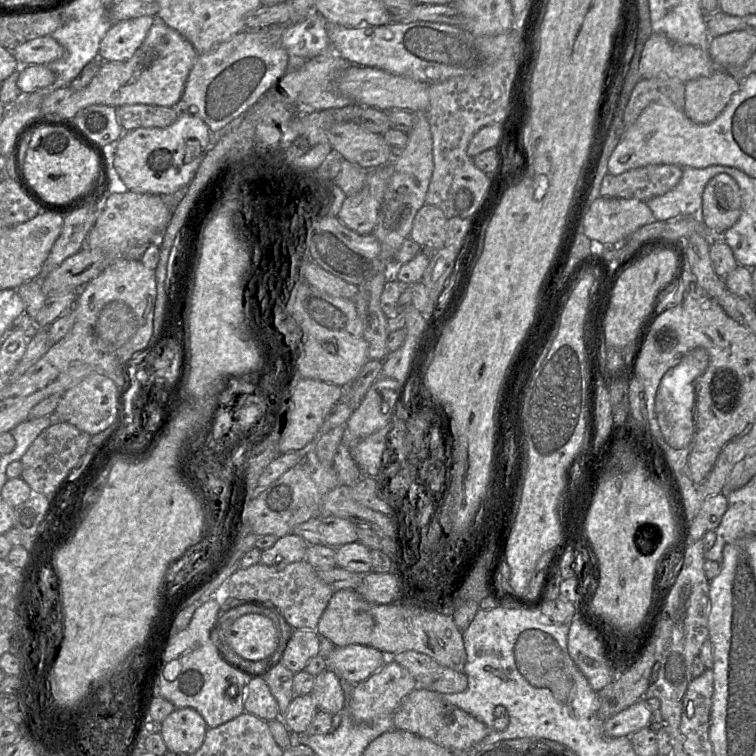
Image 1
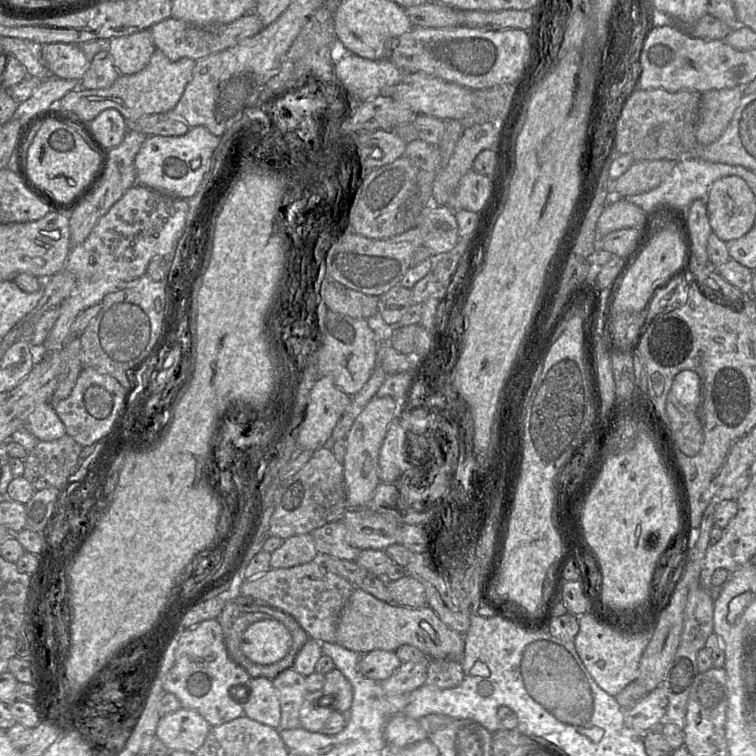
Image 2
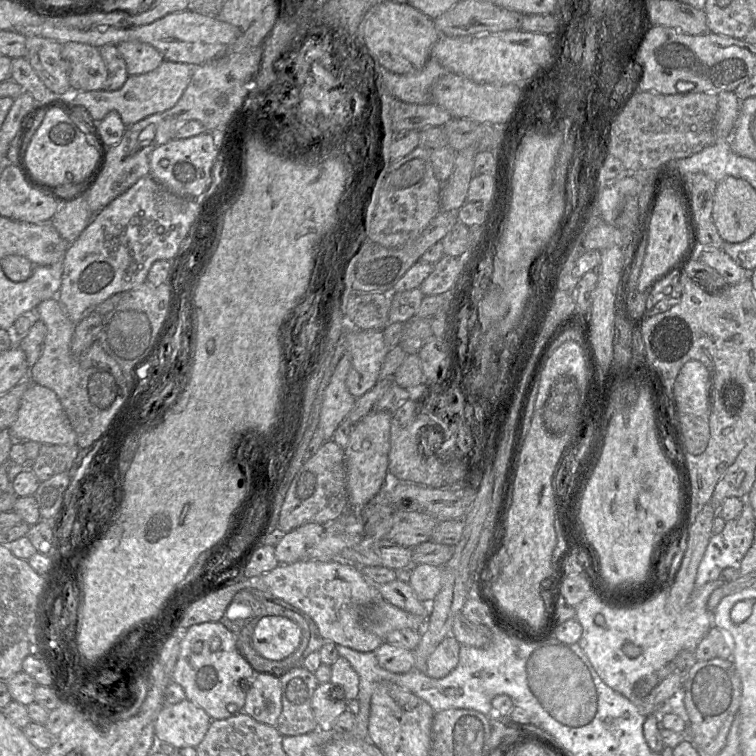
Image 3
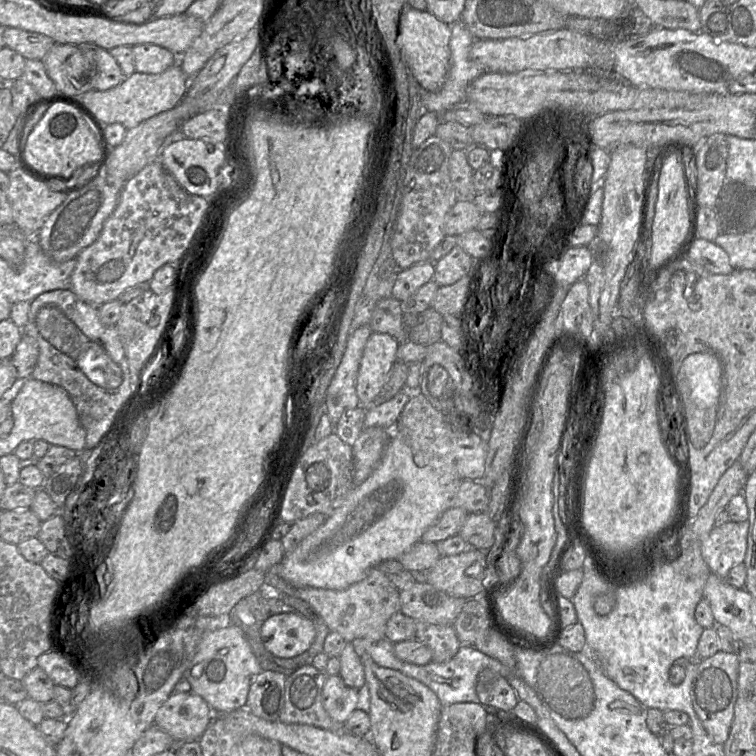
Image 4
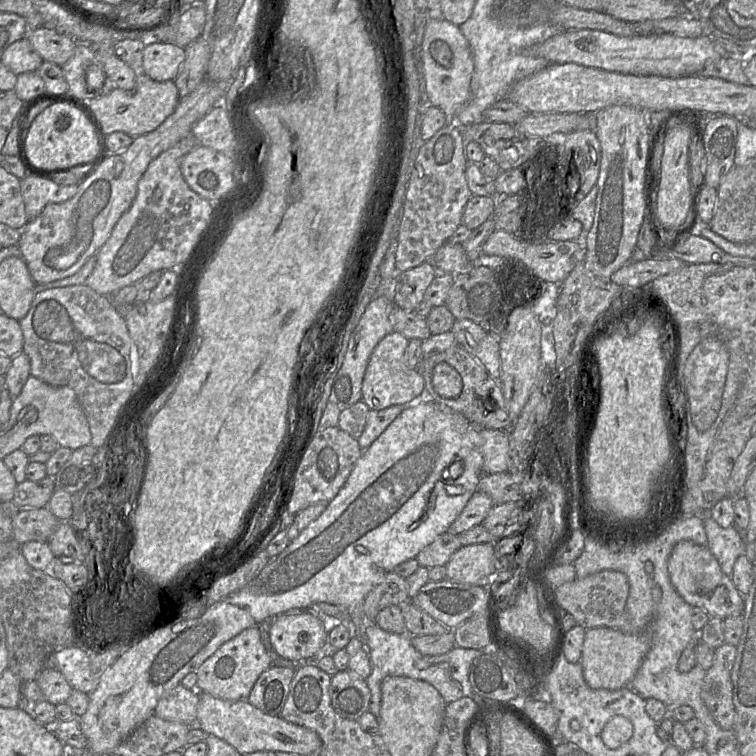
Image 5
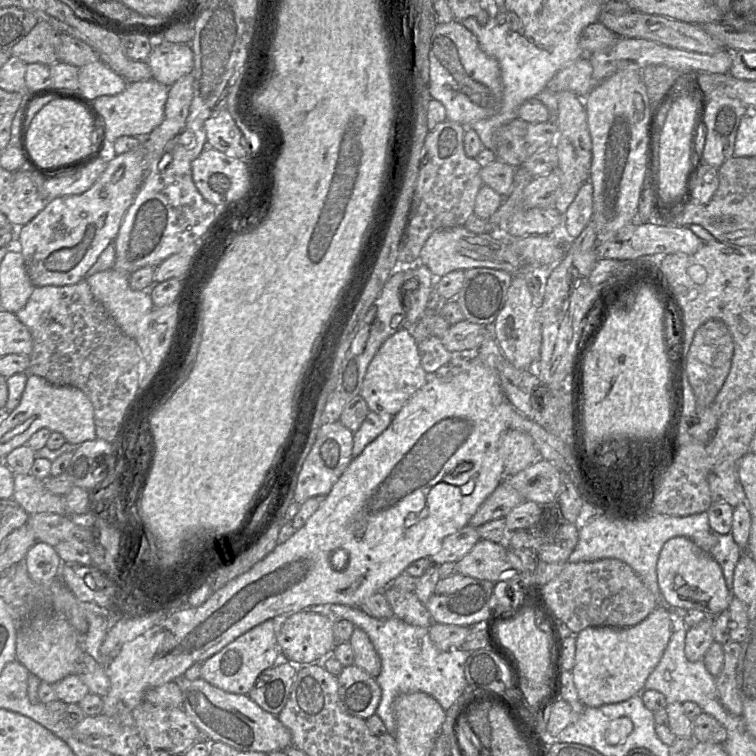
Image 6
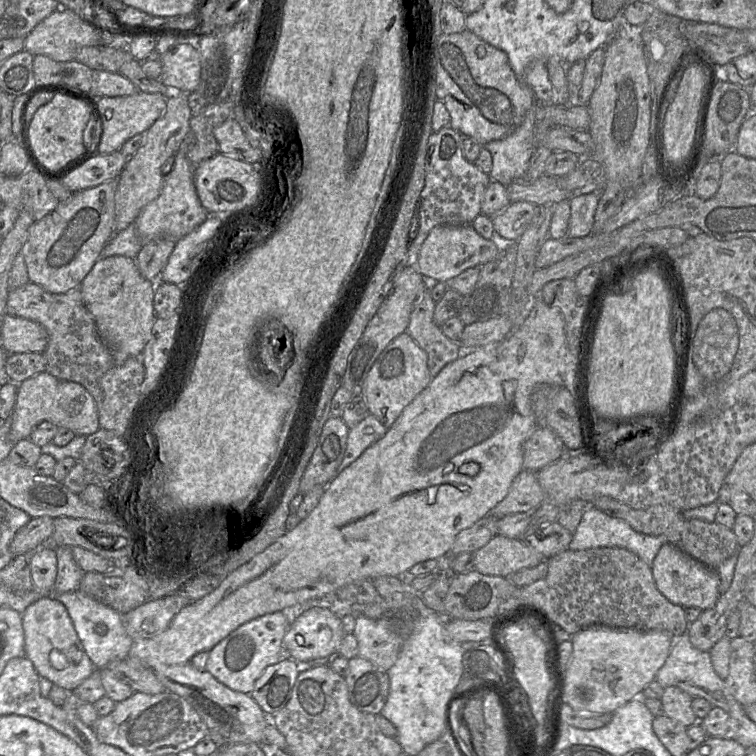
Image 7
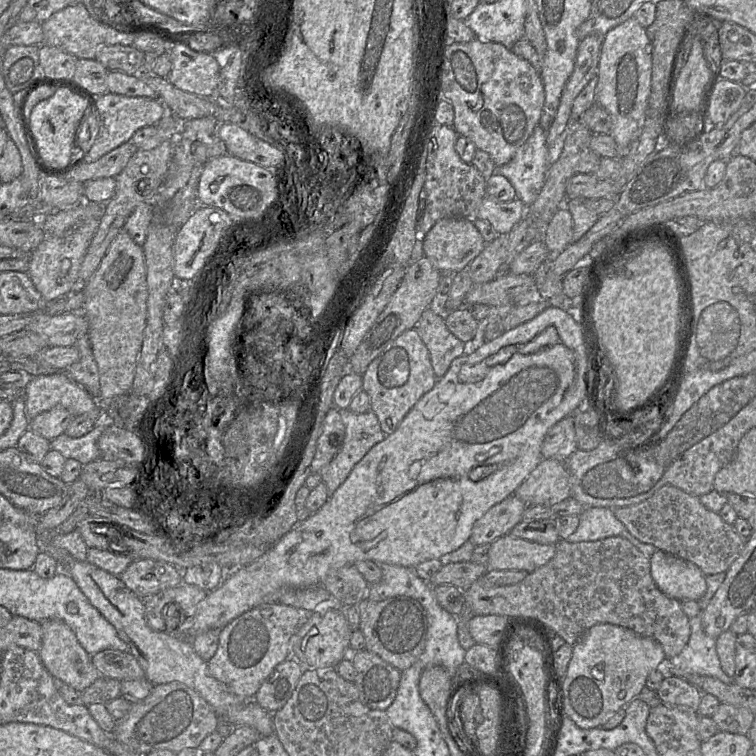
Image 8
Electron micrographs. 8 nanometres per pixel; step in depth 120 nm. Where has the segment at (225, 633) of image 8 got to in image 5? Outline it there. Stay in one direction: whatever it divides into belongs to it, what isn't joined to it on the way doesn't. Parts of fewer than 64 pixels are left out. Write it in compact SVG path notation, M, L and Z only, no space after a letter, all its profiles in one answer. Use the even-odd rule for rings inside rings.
M257 626L247 628L222 644L197 669L196 690L223 700L247 700L262 672L272 665L272 659L264 647Z

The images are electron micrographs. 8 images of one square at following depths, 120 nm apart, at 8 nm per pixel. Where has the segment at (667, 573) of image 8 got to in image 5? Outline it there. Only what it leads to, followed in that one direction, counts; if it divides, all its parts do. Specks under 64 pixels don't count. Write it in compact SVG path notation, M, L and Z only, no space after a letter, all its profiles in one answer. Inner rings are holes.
M680 541L673 548L668 560L670 580L679 595L692 607L706 610L711 617L725 619L744 610L744 596L742 596L731 577L721 569L716 557L708 546L695 544L691 541Z

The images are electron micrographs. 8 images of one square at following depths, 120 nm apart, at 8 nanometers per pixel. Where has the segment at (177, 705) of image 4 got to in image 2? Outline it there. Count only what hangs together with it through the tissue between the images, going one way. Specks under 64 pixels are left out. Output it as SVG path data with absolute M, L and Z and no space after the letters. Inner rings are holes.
M181 707L159 719L156 737L170 751L195 754L203 745L211 725L196 710Z

